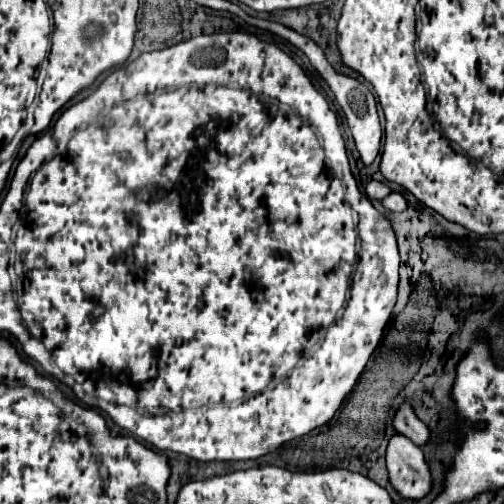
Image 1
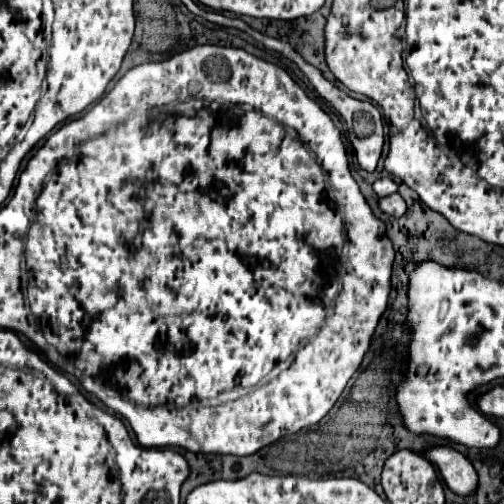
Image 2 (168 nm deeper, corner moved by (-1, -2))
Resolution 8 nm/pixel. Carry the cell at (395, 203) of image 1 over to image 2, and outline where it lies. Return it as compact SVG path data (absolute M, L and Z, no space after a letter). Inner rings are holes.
M394 193L394 195L390 195L390 197L382 197L382 199L380 199L380 209L382 209L384 213L388 213L388 215L402 217L404 211L406 211L406 203L404 203L404 199L402 199L398 193Z

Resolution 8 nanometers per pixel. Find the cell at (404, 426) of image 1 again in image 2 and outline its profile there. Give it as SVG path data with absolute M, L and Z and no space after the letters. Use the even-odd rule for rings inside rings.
M434 445L430 449L426 449L426 459L436 463L440 469L440 475L444 477L446 485L458 493L458 495L468 495L476 489L478 483L478 475L472 467L472 463L458 453L452 447L446 445Z

